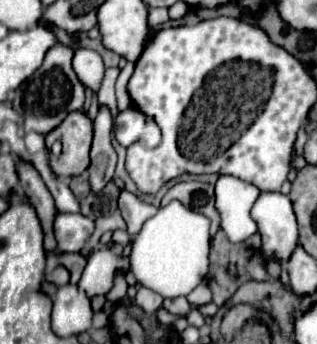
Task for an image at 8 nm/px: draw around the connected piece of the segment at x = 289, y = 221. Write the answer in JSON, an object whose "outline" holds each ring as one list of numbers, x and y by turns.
{"outline":[[262,192,252,208,252,218,262,236,262,254,284,266,298,244,298,224,290,198,280,192]]}

